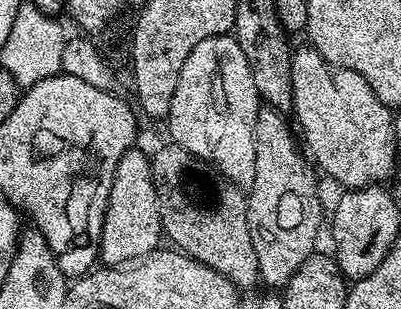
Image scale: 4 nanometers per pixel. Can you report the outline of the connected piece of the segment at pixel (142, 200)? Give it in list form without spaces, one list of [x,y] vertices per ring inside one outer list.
[[[133,147],[125,151],[125,155],[121,155],[113,183],[109,187],[109,203],[101,227],[99,261],[107,267],[138,261],[160,248],[163,236],[163,219],[159,211],[157,191],[153,187],[151,157],[143,154],[139,147]]]

